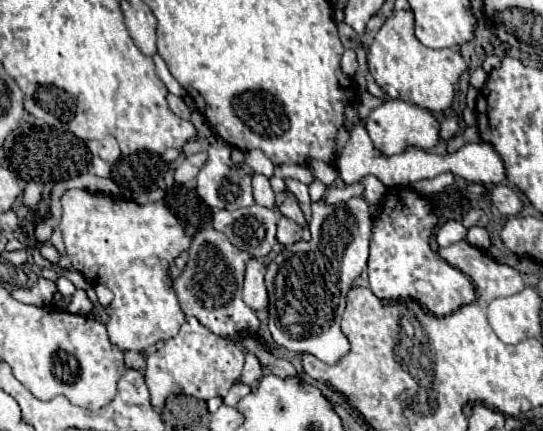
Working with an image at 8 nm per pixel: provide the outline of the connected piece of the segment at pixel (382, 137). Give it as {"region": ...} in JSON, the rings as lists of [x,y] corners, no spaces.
{"region":[[[387,100],[375,110],[365,120],[365,128],[373,140],[373,146],[383,154],[383,156],[395,156],[405,152],[407,148],[421,148],[421,150],[431,150],[439,142],[439,122],[423,108],[409,104],[405,100]]]}

